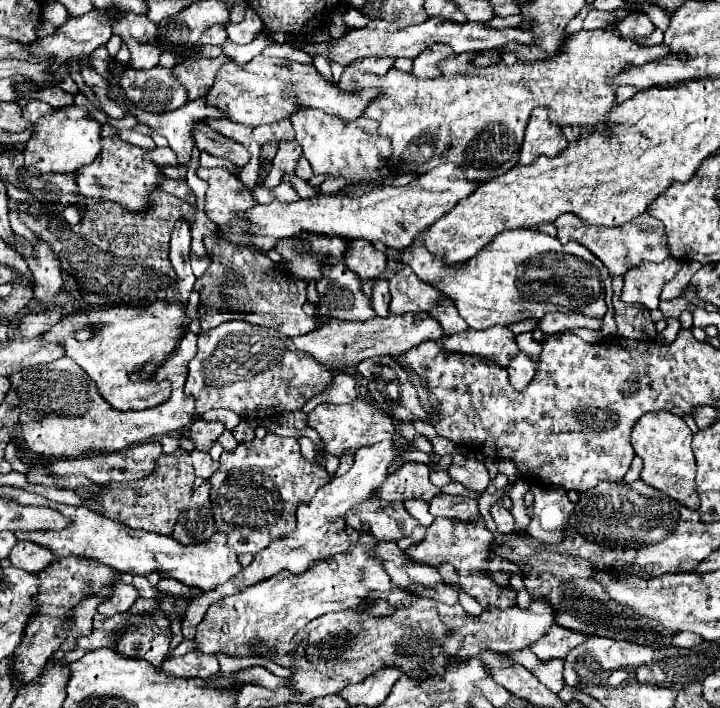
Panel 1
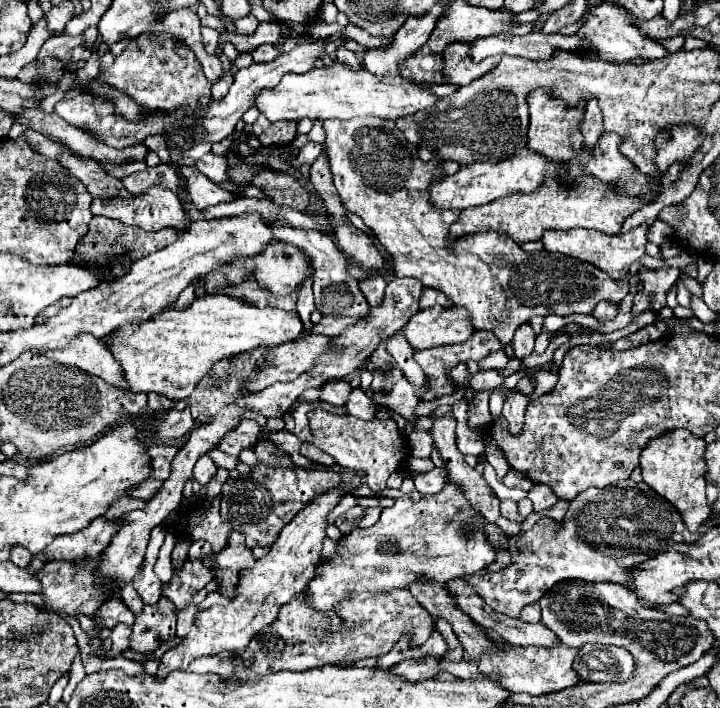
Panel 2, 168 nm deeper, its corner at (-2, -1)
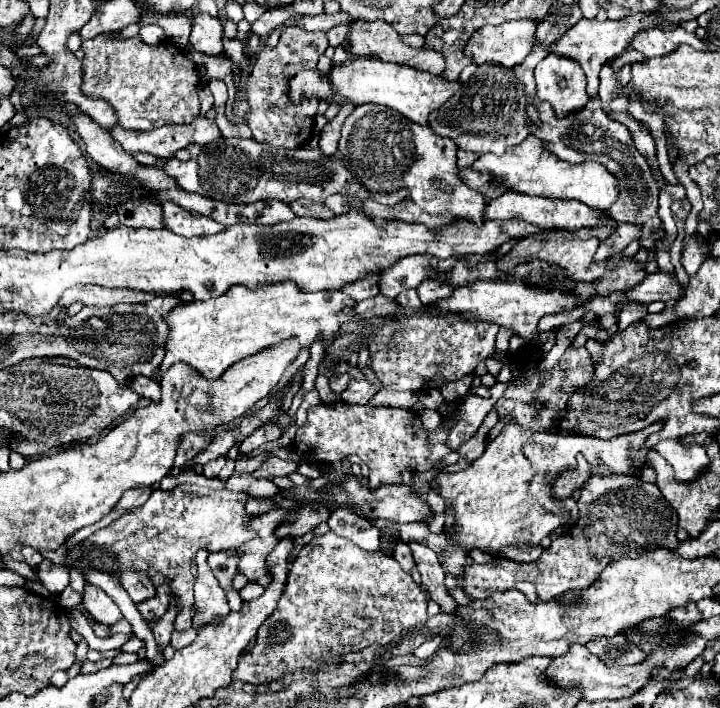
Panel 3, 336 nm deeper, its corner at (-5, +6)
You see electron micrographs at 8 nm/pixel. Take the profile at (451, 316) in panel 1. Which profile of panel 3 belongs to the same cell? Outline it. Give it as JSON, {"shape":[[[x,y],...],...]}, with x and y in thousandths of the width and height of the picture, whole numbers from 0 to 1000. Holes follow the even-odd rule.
{"shape":[[[590,395],[579,405],[579,415],[588,432],[596,432],[607,424],[622,421],[624,404],[607,395]]]}

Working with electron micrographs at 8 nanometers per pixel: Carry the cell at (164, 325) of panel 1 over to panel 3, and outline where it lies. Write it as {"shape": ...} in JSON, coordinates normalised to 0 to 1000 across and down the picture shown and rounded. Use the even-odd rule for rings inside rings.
{"shape":[[[410,398],[363,401],[357,407],[324,404],[318,412],[276,427],[251,429],[232,446],[238,460],[232,480],[232,500],[224,511],[221,531],[243,511],[260,511],[288,537],[307,531],[321,514],[351,503],[374,489],[382,489],[399,477],[413,477],[418,492],[432,492],[435,483],[446,483],[451,492],[471,475],[474,460],[485,455],[501,455],[496,446],[476,444],[476,435],[490,435],[493,424],[474,410],[421,412]]]}

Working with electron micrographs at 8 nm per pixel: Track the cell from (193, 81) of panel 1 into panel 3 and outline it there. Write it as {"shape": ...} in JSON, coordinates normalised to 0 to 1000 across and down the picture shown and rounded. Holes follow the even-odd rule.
{"shape":[[[140,48],[126,56],[115,59],[115,96],[118,96],[118,113],[115,113],[115,130],[121,136],[135,136],[149,141],[163,164],[165,178],[174,184],[215,184],[232,175],[265,175],[276,164],[276,99],[263,85],[263,79],[240,65],[238,59],[221,59],[221,62],[201,62],[193,51],[185,54],[160,54],[160,48]]]}

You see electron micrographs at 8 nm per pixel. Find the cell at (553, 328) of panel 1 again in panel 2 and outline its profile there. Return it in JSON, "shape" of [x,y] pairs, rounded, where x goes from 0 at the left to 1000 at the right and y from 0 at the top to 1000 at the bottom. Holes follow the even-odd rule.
{"shape":[[[831,428],[822,445],[831,453],[844,453],[844,451],[853,451],[856,448],[856,434],[853,434],[853,428]]]}

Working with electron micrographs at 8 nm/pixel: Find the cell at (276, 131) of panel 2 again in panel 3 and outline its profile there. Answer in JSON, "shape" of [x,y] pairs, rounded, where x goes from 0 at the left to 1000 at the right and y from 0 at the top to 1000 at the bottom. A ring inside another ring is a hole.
{"shape":[[[399,37],[390,45],[388,62],[382,68],[365,68],[351,88],[349,105],[340,116],[340,127],[335,133],[338,141],[346,147],[346,161],[340,164],[343,178],[351,186],[357,201],[371,201],[379,206],[393,209],[418,209],[435,189],[435,167],[440,161],[443,141],[424,138],[415,147],[401,141],[401,113],[415,105],[418,99],[438,99],[443,79],[454,71],[457,59],[451,45],[426,45],[418,37]]]}

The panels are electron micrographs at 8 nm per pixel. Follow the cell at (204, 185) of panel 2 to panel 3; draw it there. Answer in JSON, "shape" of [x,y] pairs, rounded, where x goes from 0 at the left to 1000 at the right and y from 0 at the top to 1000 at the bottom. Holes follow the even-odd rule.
{"shape":[[[235,223],[235,226],[229,226],[226,240],[229,240],[232,249],[238,249],[260,271],[274,271],[274,274],[288,277],[285,266],[276,263],[276,243],[274,243],[274,229],[271,226],[251,229],[246,223]]]}

